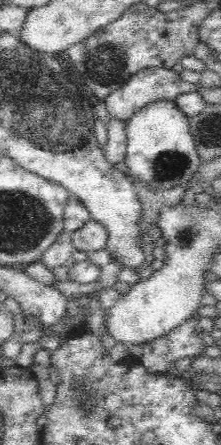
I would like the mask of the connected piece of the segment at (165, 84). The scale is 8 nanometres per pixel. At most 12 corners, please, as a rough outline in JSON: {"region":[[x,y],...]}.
{"region":[[165,67],[132,74],[104,98],[127,122],[145,103],[197,91]]}

